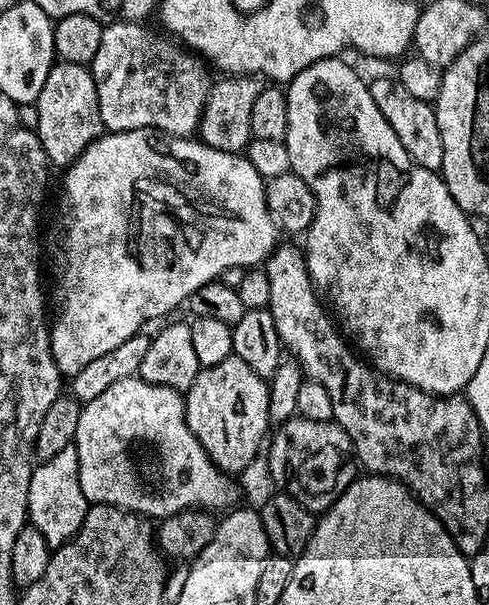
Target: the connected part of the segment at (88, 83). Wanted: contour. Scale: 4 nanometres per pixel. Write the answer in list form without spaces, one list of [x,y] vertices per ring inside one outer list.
[[[54,63],[39,99],[33,105],[33,111],[34,131],[48,161],[54,167],[56,164],[60,170],[74,164],[75,159],[105,132],[101,122],[101,110],[97,106],[97,86],[91,77],[90,67],[85,64]]]

